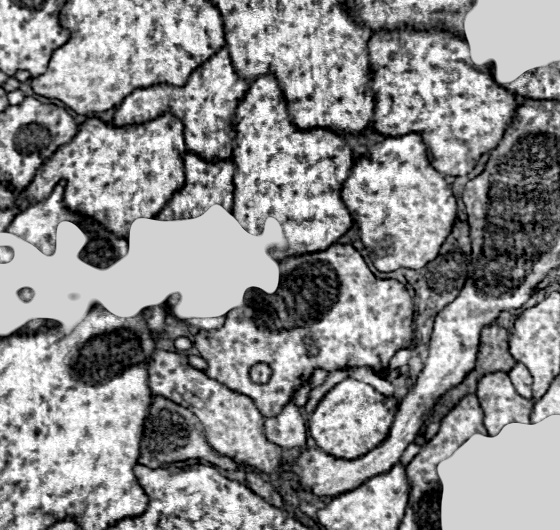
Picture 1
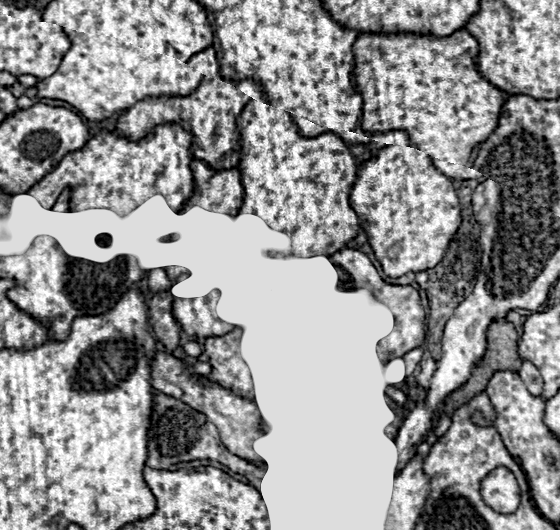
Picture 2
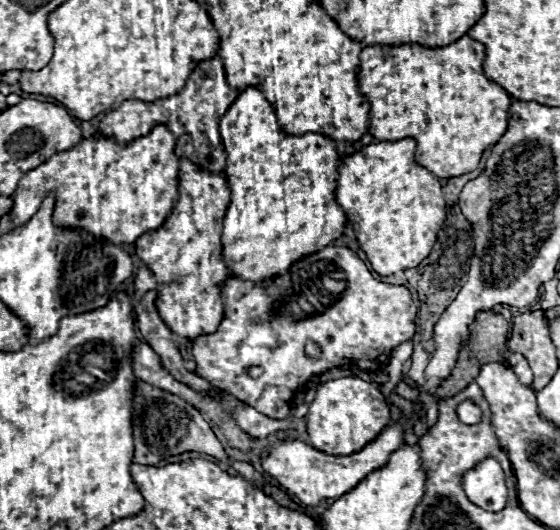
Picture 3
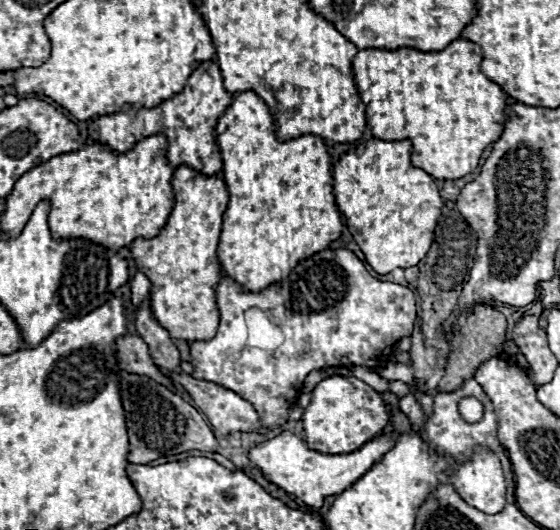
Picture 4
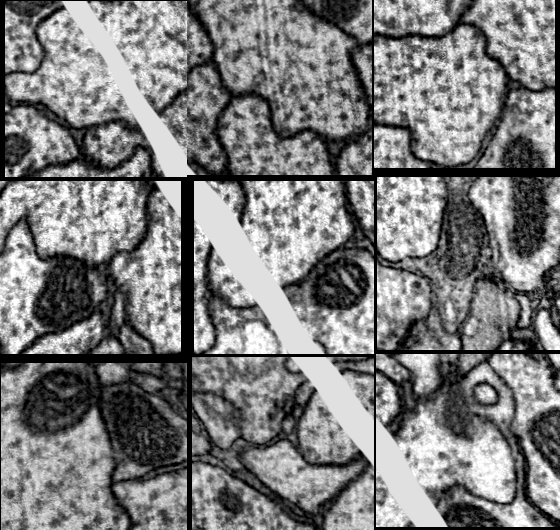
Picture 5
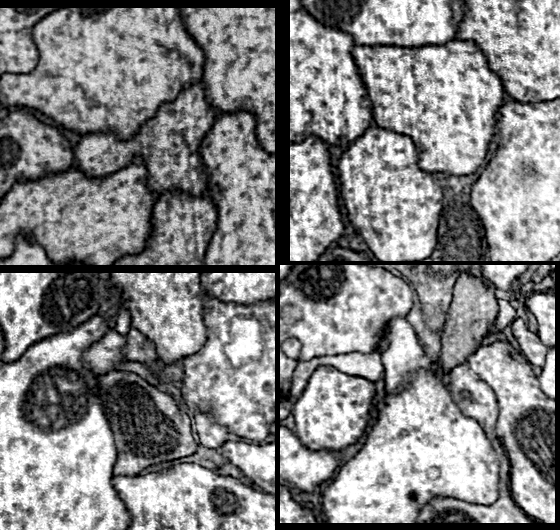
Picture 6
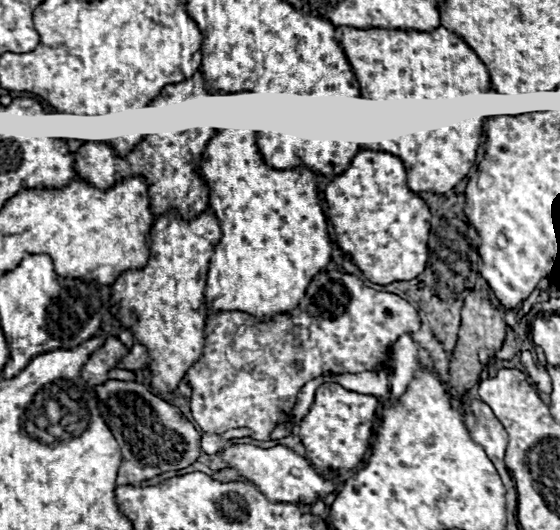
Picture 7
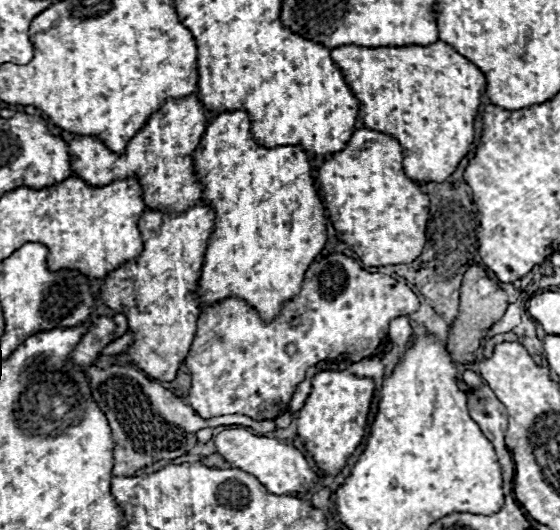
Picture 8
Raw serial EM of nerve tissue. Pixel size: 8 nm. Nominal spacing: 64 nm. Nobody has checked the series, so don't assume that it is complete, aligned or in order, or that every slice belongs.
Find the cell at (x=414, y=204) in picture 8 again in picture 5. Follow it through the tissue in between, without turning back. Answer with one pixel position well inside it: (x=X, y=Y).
(x=399, y=203)

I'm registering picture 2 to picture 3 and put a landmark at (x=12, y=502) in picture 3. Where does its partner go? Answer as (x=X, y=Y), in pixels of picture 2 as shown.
(x=22, y=506)

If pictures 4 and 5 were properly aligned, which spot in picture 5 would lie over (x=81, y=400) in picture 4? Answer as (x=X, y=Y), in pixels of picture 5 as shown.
(x=69, y=418)

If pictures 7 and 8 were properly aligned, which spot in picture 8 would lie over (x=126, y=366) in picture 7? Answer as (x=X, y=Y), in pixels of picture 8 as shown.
(x=125, y=349)

